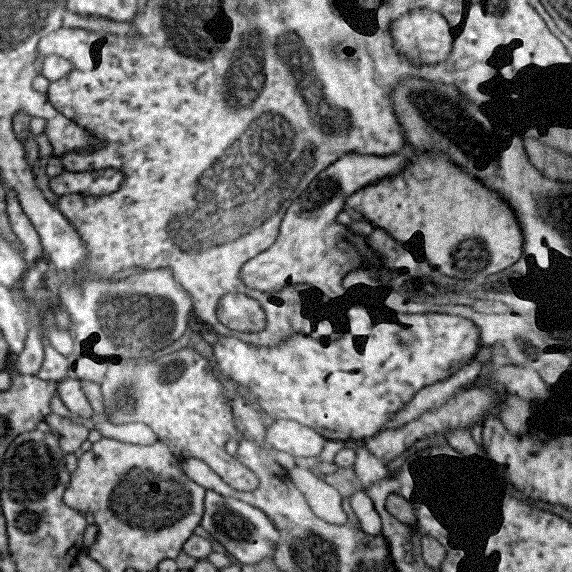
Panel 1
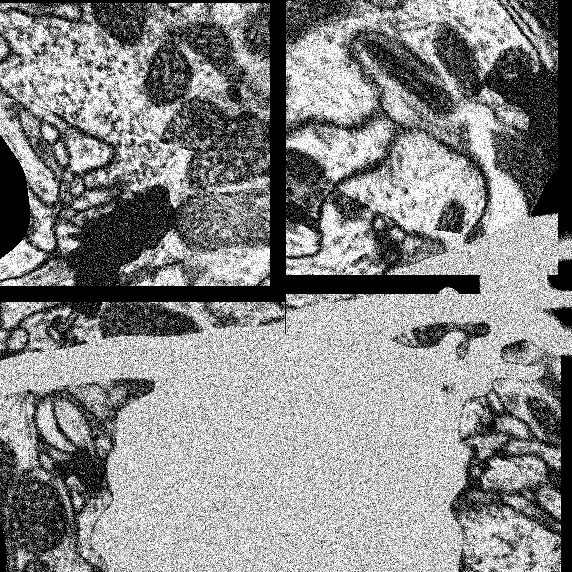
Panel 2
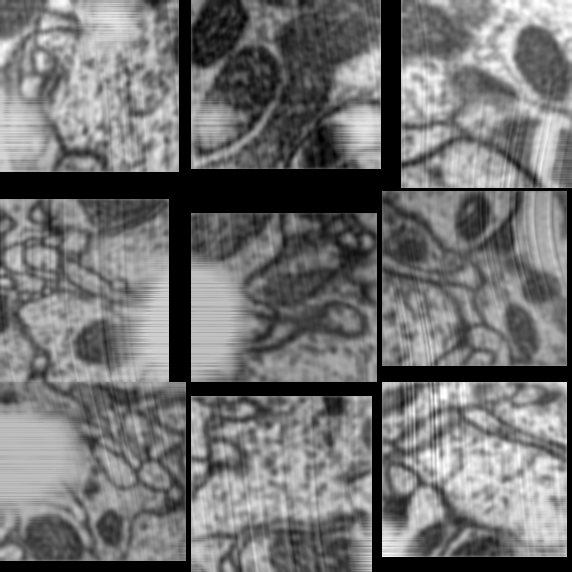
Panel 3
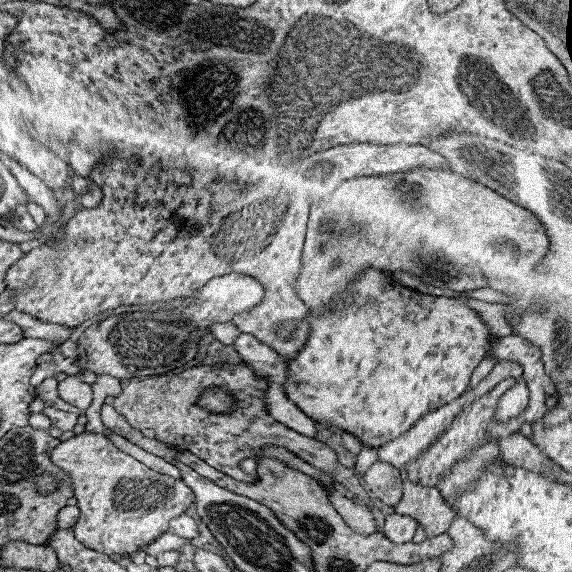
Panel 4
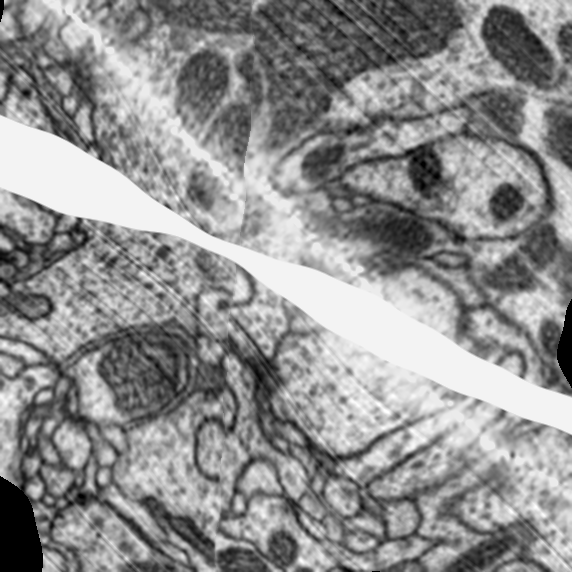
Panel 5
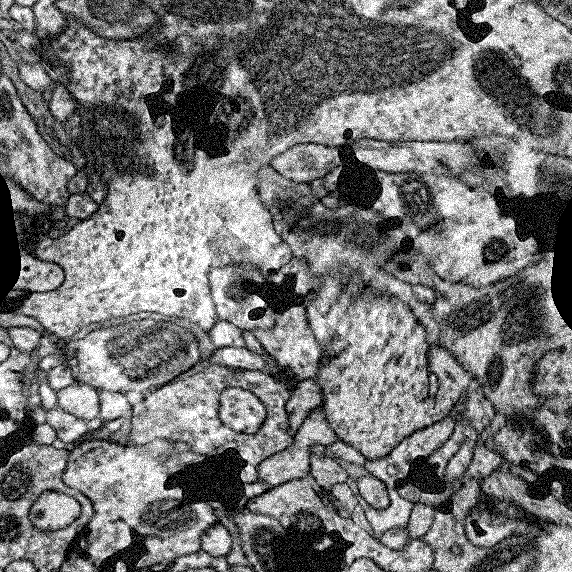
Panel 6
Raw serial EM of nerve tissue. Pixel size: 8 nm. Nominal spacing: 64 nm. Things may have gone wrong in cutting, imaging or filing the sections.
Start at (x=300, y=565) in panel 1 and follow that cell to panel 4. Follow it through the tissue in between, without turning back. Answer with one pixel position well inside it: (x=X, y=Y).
(x=296, y=498)

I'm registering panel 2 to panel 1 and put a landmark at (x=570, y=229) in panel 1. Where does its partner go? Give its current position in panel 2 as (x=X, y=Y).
(x=527, y=171)

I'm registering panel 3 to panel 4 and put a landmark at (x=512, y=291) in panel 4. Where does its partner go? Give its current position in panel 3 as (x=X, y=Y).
(x=465, y=272)

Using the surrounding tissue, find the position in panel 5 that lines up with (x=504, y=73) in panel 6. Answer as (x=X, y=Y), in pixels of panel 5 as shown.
(x=515, y=36)

